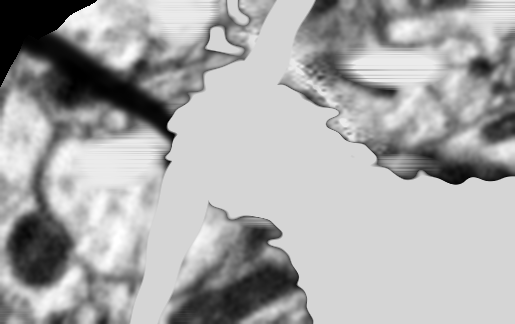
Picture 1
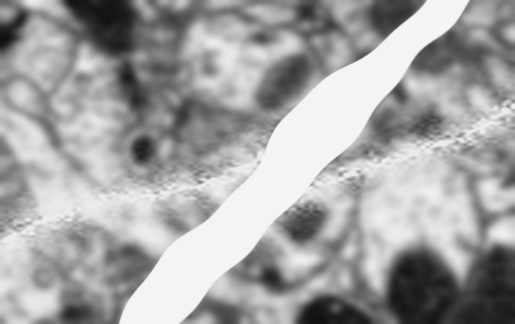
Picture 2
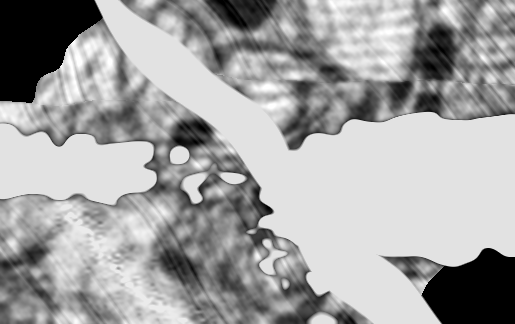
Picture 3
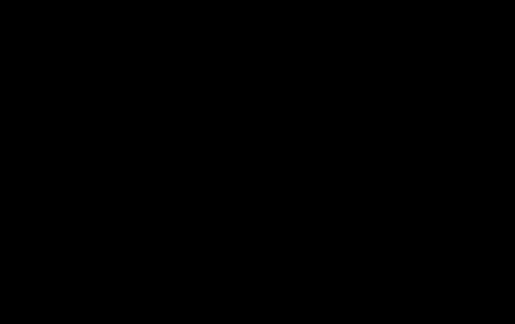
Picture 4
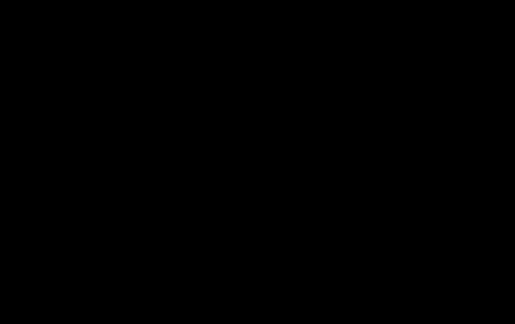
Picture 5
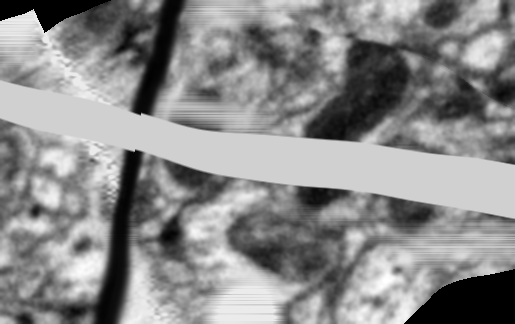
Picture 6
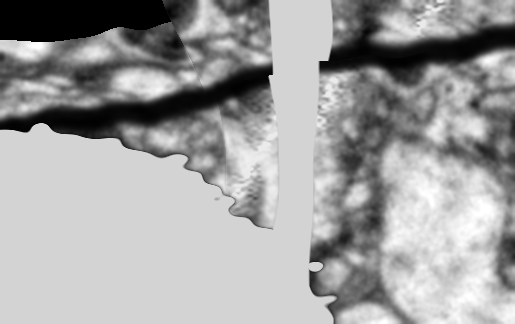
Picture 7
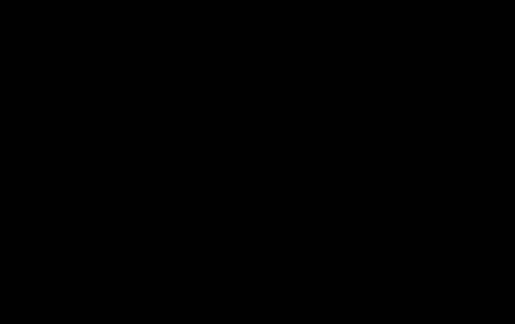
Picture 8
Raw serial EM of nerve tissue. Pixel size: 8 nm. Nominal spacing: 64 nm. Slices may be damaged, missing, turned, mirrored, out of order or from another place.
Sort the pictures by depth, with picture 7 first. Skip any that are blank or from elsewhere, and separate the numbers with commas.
7, 6, 1, 3, 2

